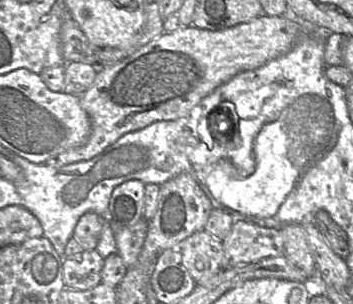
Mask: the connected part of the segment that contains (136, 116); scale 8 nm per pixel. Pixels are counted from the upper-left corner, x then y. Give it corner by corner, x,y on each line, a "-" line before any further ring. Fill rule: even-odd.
285,16
259,17
247,22
217,31
204,30
193,25
184,26
174,32
164,32
137,49
125,60
97,69
91,87
79,95
80,105
91,123
91,133
85,144
67,150
48,159
50,167
88,161
101,154
108,146
123,135
143,129
157,121
173,121
186,116
196,105
217,87
235,75
259,68
267,62
288,53
303,36
303,28

